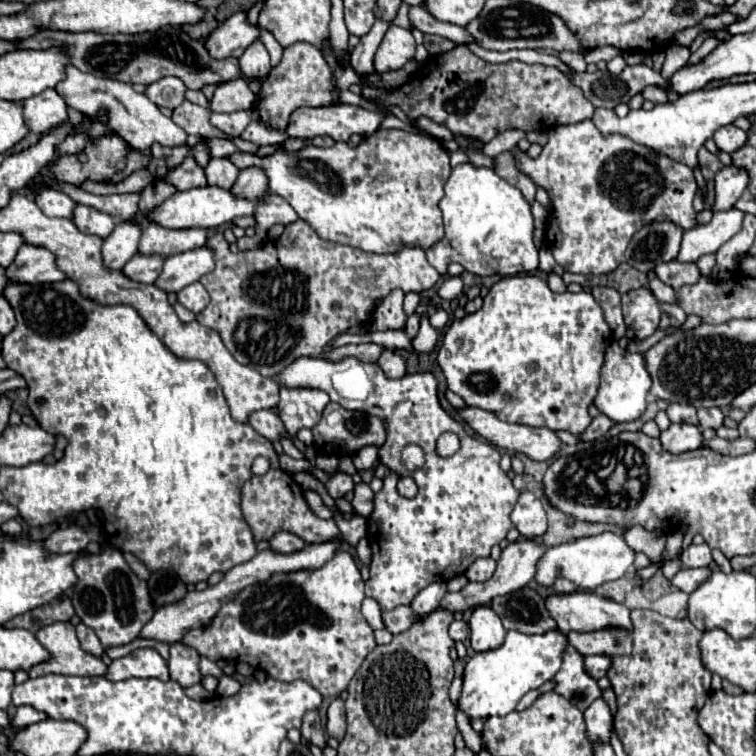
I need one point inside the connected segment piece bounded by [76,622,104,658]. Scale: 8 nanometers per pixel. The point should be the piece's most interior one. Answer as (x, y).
(89, 641)

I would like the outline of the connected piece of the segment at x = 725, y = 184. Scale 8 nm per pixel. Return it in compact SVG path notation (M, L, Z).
M724 166L720 172L716 172L712 210L730 210L736 204L736 200L744 194L748 180L748 174L736 166Z

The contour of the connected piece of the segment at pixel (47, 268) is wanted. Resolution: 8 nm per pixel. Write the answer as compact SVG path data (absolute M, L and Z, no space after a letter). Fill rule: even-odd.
M22 244L14 262L6 268L6 278L18 284L50 284L66 278L54 264L54 254L46 248Z

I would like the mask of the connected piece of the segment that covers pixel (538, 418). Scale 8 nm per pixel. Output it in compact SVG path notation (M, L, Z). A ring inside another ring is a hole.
M536 274L508 276L490 288L478 312L450 324L438 350L438 364L446 376L448 388L468 406L488 410L506 422L580 434L592 420L588 406L598 394L604 352L612 340L612 332L592 294L556 294L548 288L546 280Z

